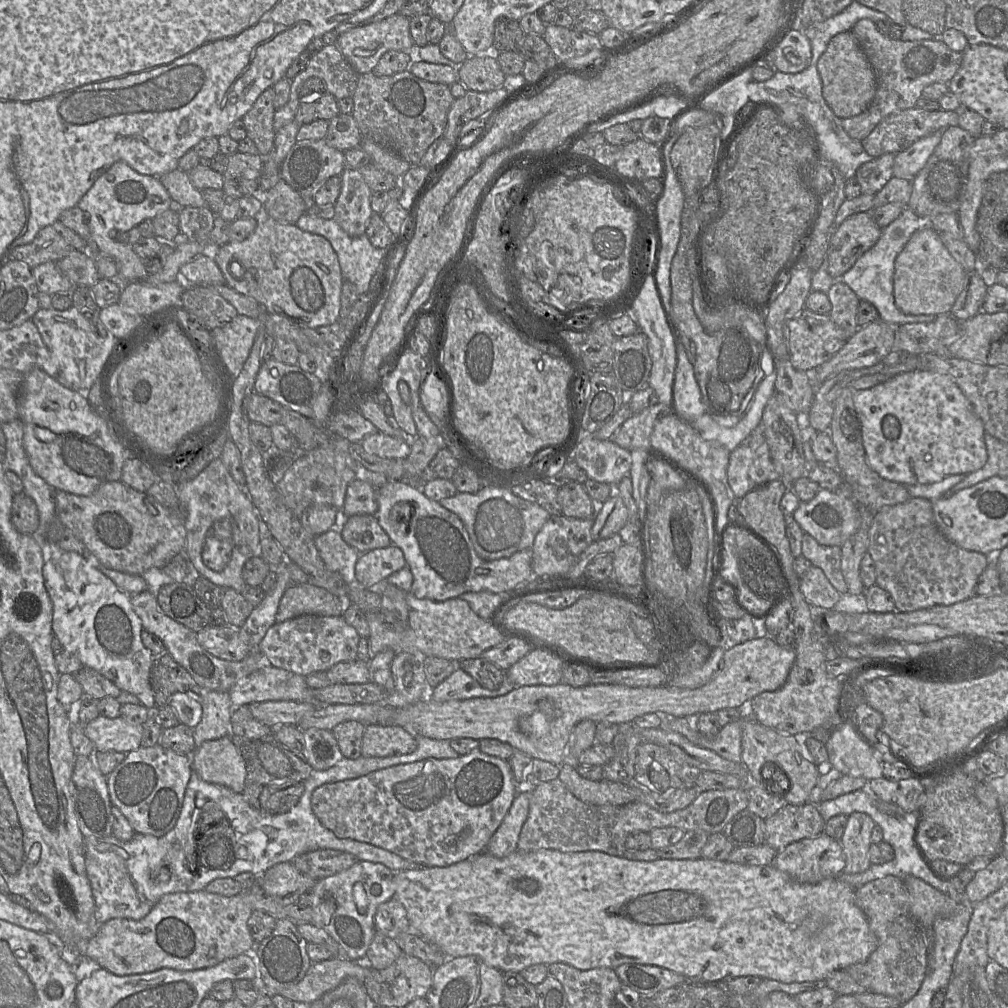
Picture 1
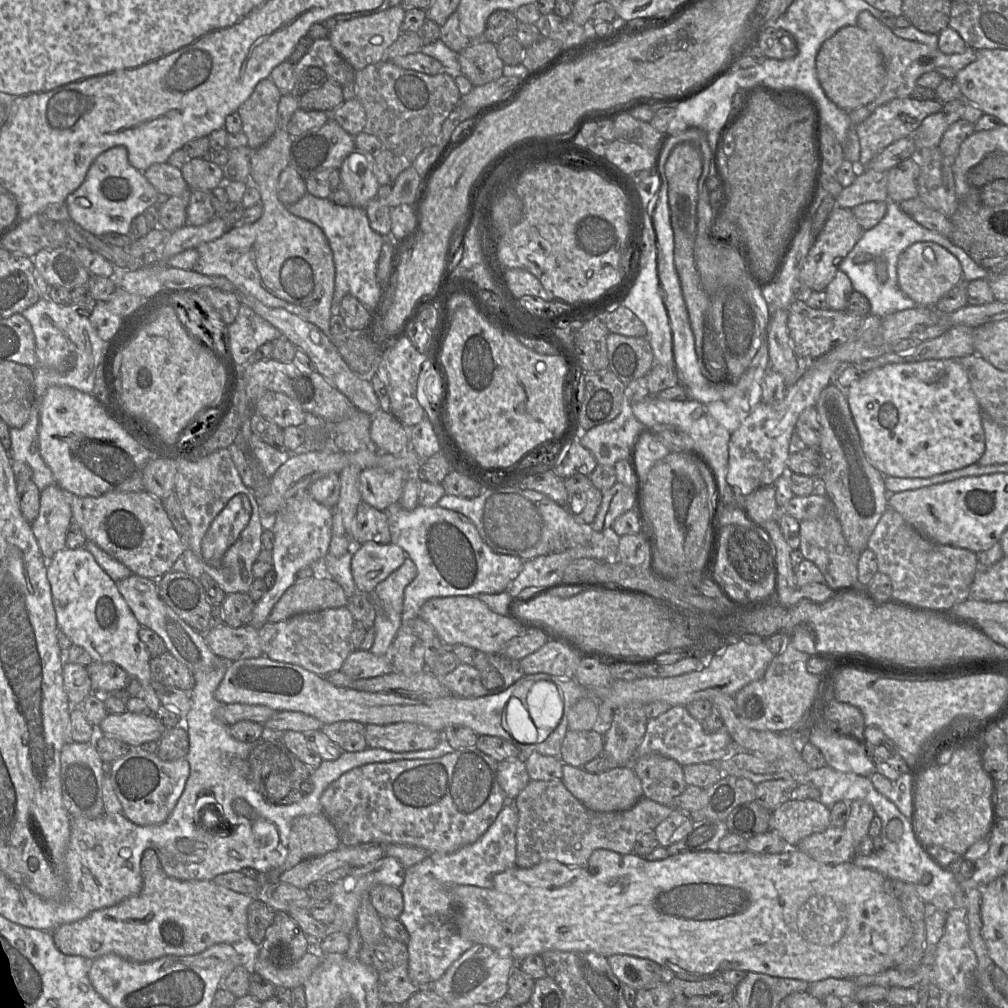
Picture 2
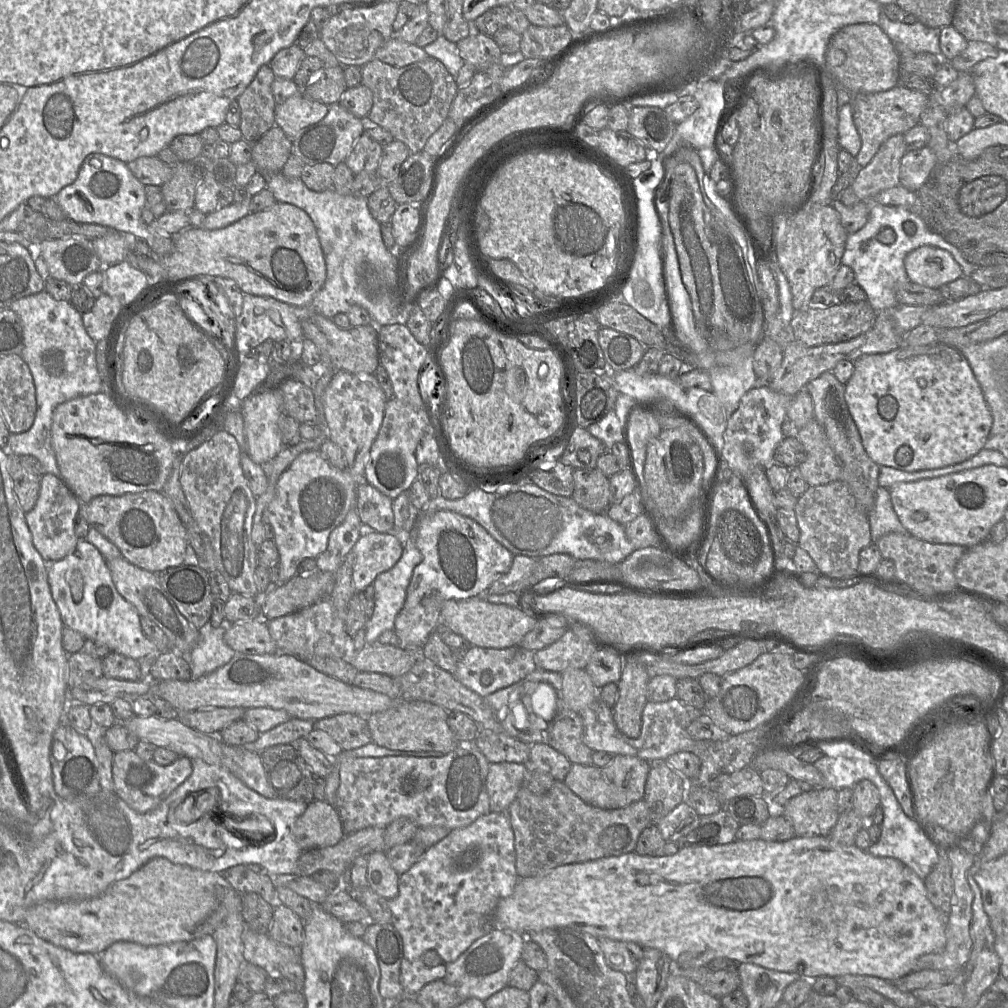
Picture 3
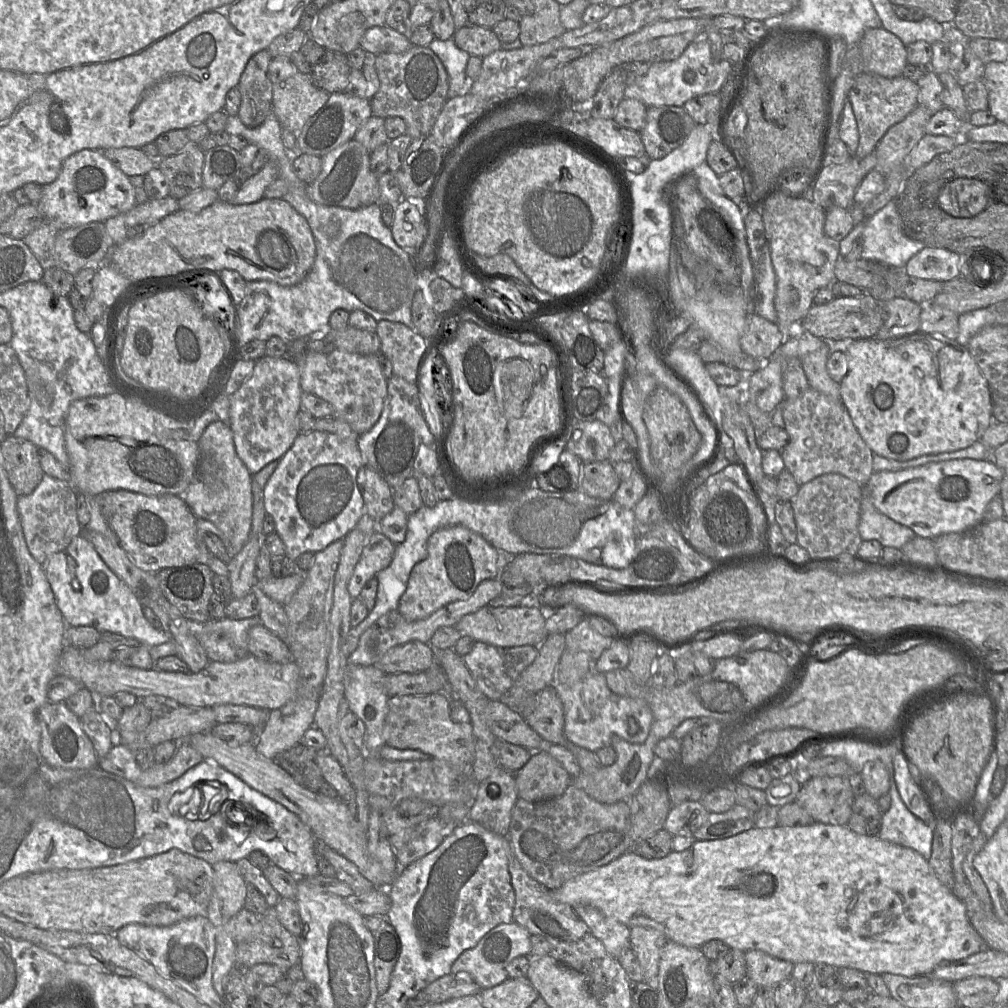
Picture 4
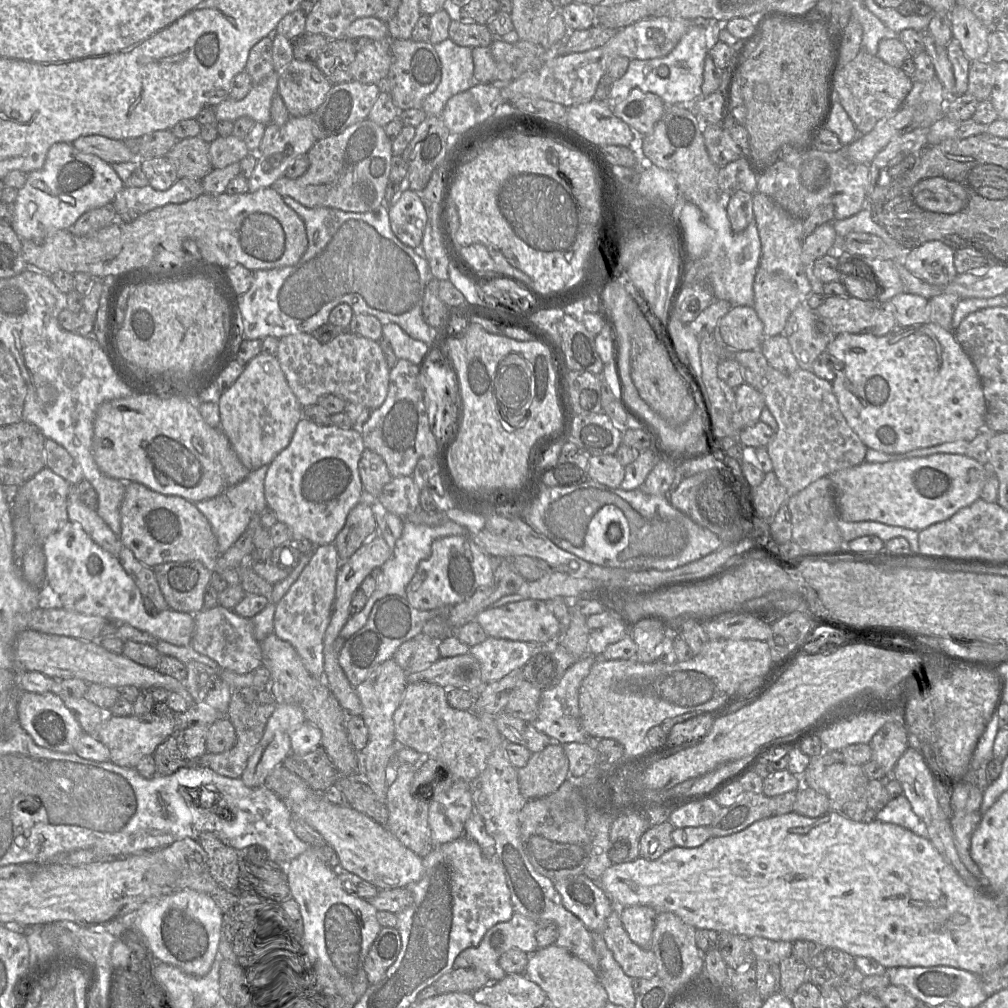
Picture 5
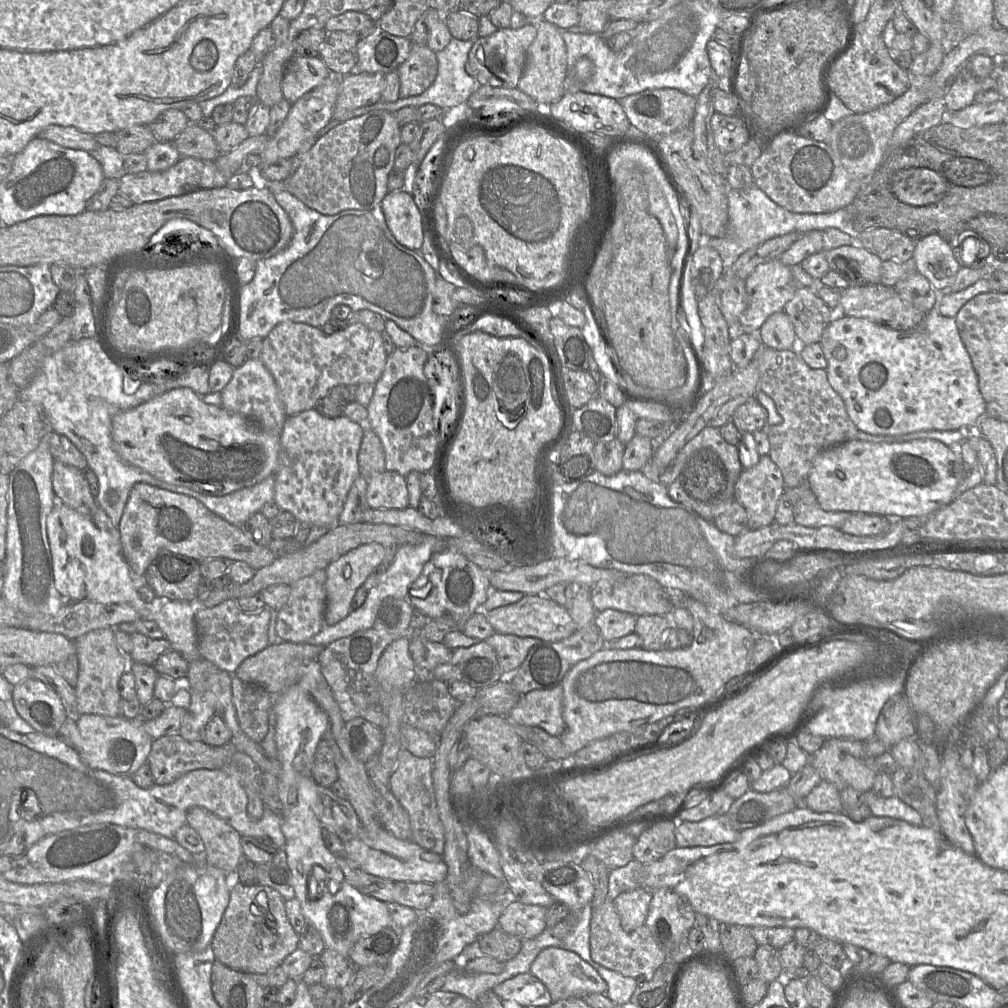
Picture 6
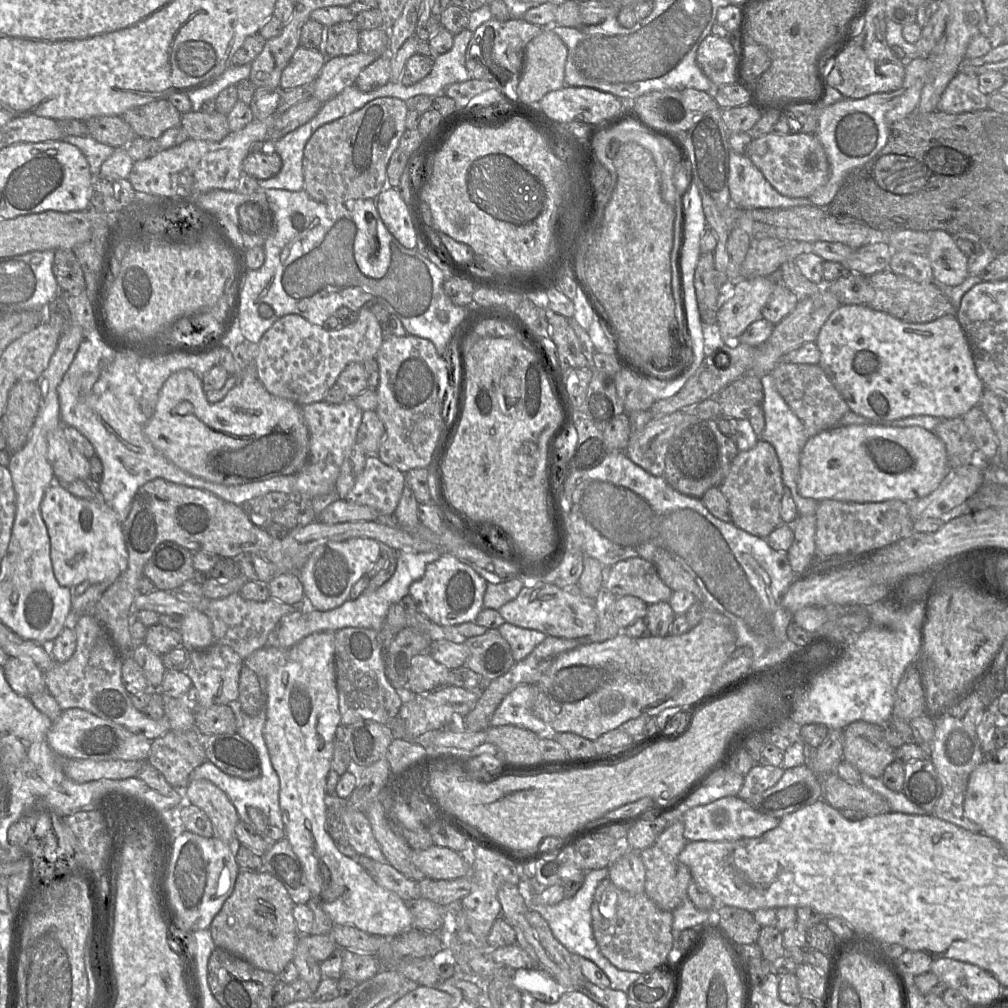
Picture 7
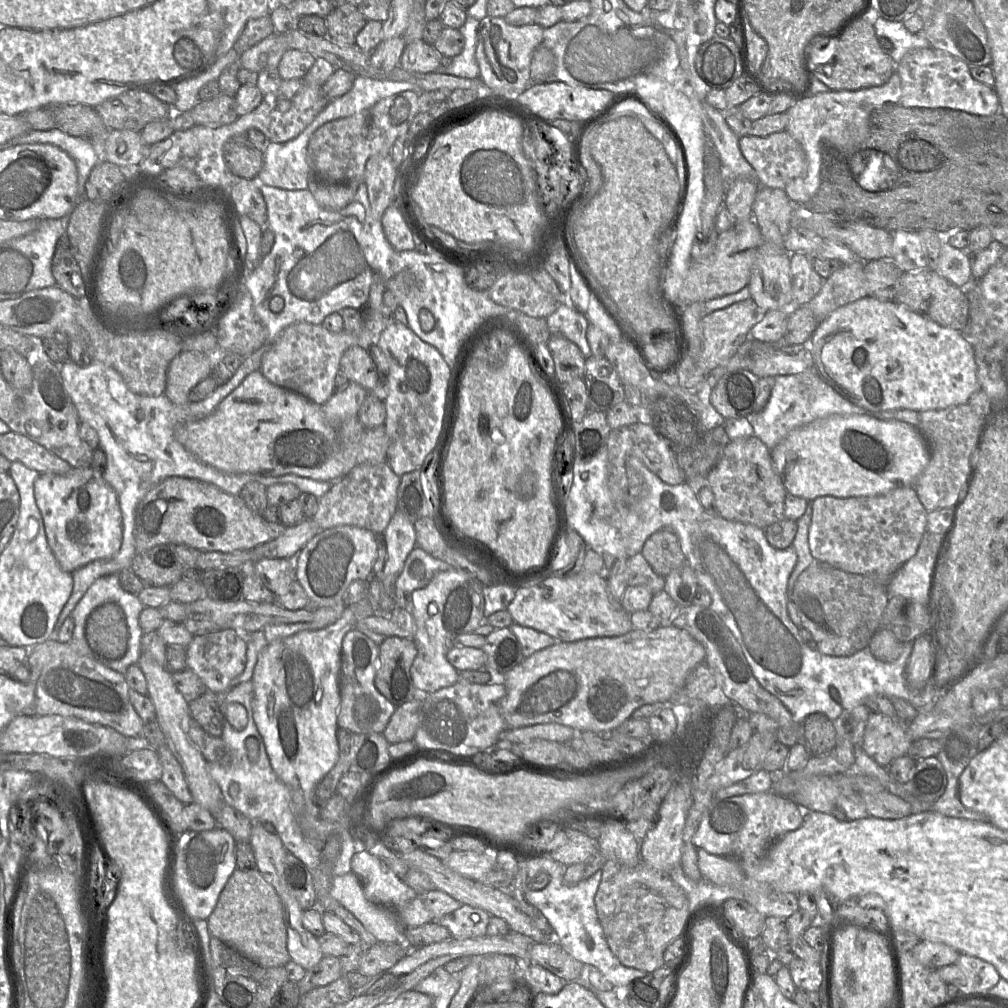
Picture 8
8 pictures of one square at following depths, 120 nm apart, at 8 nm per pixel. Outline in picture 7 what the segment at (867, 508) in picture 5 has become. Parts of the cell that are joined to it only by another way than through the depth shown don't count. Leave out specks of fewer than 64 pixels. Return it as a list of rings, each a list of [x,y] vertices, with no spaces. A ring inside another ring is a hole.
[[[873,422],[836,427],[809,438],[800,454],[797,488],[803,498],[816,502],[837,500],[870,503],[891,499],[910,502],[931,494],[948,472],[946,447],[933,432],[919,426],[897,427]]]

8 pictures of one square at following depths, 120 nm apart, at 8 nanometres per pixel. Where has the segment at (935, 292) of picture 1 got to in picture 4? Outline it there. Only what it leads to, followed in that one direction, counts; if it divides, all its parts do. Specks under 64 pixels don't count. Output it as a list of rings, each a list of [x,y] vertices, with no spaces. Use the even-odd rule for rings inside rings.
[[[926,246],[909,259],[904,271],[911,277],[946,282],[960,276],[959,259],[948,249]]]

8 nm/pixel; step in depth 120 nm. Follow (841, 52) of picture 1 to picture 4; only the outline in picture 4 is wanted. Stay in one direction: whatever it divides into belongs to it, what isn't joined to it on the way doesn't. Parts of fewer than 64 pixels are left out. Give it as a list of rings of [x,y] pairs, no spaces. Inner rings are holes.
[[[884,28],[864,32],[860,43],[863,71],[885,78],[901,76],[907,64],[906,46]]]

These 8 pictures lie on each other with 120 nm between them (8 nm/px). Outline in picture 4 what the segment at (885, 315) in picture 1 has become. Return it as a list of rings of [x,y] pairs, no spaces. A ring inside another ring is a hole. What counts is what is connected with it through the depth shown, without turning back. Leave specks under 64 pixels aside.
[[[895,200],[889,201],[864,222],[856,225],[850,233],[840,241],[840,255],[848,255],[852,249],[853,242],[859,238],[862,239],[861,259],[878,262],[893,269],[904,269],[909,259],[926,247],[924,243],[911,240],[902,233],[901,221]]]

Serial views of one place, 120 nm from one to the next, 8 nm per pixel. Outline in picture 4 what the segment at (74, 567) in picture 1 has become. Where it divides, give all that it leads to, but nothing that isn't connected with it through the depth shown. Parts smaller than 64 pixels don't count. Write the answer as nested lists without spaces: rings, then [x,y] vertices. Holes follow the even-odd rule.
[[[81,533],[72,539],[64,551],[50,555],[42,563],[46,577],[53,592],[55,602],[62,613],[67,626],[92,626],[99,632],[112,632],[125,637],[134,638],[148,647],[171,641],[171,637],[163,629],[154,628],[145,618],[143,607],[132,590],[106,565],[101,559],[93,544]],[[71,556],[77,563],[76,578],[80,583],[80,589],[75,590],[72,586],[72,577],[67,570],[67,557]]]

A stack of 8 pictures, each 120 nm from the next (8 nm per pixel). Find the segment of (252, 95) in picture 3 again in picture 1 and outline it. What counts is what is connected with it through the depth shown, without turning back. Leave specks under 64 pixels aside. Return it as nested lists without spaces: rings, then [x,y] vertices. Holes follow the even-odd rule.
[[[269,86],[258,96],[252,108],[242,117],[247,136],[254,141],[262,157],[268,156],[274,147],[276,136],[274,98],[274,86]]]

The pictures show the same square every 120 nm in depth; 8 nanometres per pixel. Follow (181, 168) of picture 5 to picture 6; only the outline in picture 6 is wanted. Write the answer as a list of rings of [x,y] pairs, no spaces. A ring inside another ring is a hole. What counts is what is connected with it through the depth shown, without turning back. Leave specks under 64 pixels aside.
[[[190,123],[172,142],[181,157],[215,161],[221,152],[211,132]]]

